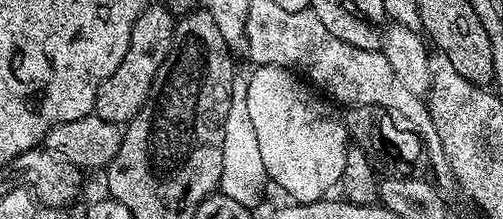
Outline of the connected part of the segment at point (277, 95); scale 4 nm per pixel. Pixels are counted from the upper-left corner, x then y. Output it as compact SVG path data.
M257 65L251 70L253 73L247 74L248 88L247 88L247 110L250 111L251 122L254 123L255 134L258 135L259 150L262 151L262 162L265 163L265 171L267 173L267 180L273 185L276 184L278 188L285 189L289 193L291 200L296 203L303 203L306 201L323 201L329 196L328 193L332 188L334 190L341 184L341 177L343 175L343 167L346 166L347 149L350 144L348 136L348 129L344 126L343 120L331 109L333 106L311 84L305 83L293 70L283 69L277 65Z

